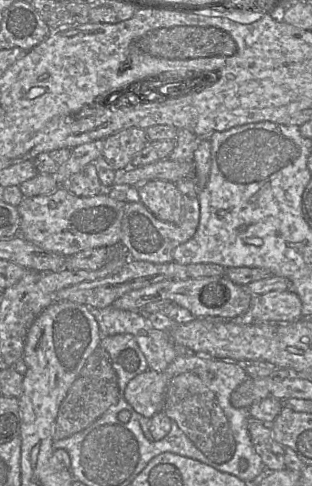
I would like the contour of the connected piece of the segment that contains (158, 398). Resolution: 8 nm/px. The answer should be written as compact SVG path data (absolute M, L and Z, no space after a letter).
M148 369L129 381L124 397L137 413L152 418L163 411L168 381L164 372Z

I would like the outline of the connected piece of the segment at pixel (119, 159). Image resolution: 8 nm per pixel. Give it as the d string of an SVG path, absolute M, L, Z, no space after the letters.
M131 127L106 137L101 159L113 170L122 172L130 167L133 157L148 143L146 131Z

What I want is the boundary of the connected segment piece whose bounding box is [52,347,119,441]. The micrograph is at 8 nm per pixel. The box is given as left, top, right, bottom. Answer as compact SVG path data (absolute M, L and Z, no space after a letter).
M99 347L88 357L85 366L60 405L52 433L54 441L81 432L100 418L112 405L115 405L118 399L117 374L112 366L110 355Z

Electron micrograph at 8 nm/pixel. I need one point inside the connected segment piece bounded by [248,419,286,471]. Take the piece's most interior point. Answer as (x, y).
(272, 453)

